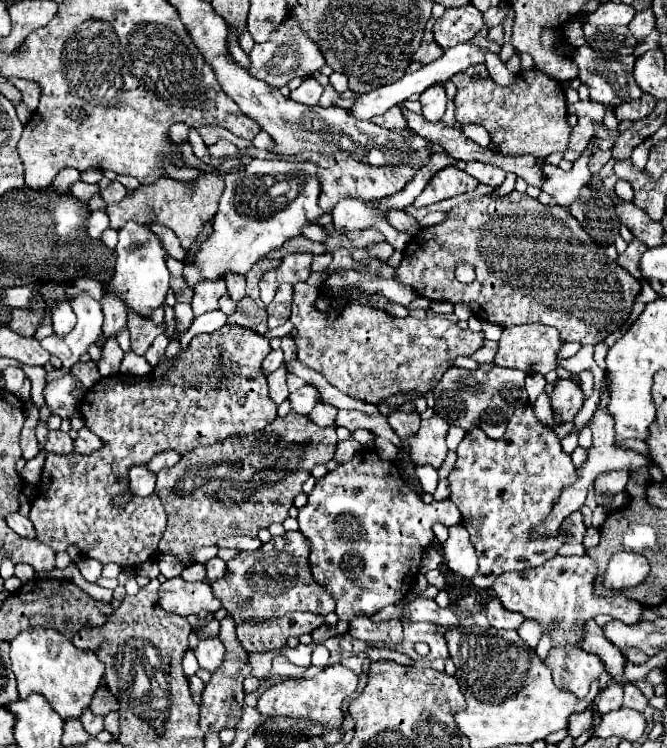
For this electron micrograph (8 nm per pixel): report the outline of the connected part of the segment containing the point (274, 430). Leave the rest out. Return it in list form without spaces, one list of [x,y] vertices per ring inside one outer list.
[[[290,411],[286,417],[268,423],[260,433],[228,437],[228,441],[192,449],[192,453],[186,453],[180,463],[162,469],[156,475],[156,495],[168,513],[160,551],[178,557],[184,567],[190,567],[194,563],[192,551],[198,547],[216,545],[220,539],[228,537],[258,537],[260,529],[270,527],[272,523],[282,523],[288,517],[288,509],[294,505],[294,497],[302,493],[302,485],[310,477],[312,467],[334,459],[336,443],[338,437],[334,427],[320,427],[308,415]]]

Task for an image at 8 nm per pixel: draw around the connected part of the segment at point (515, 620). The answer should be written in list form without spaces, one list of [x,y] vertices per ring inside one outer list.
[[[496,597],[486,605],[486,617],[494,629],[518,629],[524,621],[524,617],[520,613],[512,613],[512,611],[504,609],[504,605],[500,605],[500,601],[496,601]]]

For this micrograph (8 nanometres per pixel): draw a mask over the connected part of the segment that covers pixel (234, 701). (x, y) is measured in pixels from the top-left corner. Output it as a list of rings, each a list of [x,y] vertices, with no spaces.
[[[232,617],[222,619],[222,629],[218,635],[226,647],[226,657],[220,669],[212,673],[212,679],[208,681],[204,693],[202,693],[202,707],[200,707],[200,727],[202,731],[220,731],[224,727],[236,727],[236,723],[242,717],[242,705],[244,705],[244,679],[250,675],[250,661],[248,653],[240,645],[240,639],[236,637],[236,621]]]

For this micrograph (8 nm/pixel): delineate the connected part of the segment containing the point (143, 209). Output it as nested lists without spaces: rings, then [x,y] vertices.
[[[206,173],[198,181],[190,181],[190,183],[160,177],[156,183],[136,189],[132,195],[126,195],[118,203],[106,203],[106,211],[110,215],[112,229],[124,227],[124,223],[130,219],[138,221],[140,224],[155,221],[160,225],[170,227],[178,235],[182,247],[188,249],[194,243],[196,235],[202,233],[204,225],[216,215],[218,199],[220,199],[222,191],[224,191],[224,177],[222,175]]]

